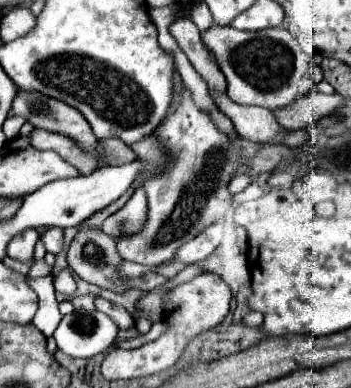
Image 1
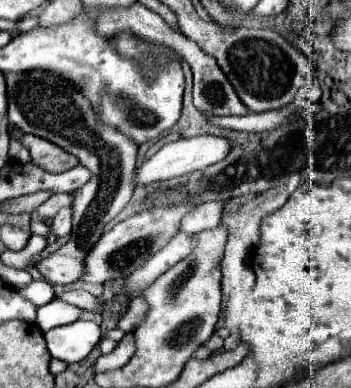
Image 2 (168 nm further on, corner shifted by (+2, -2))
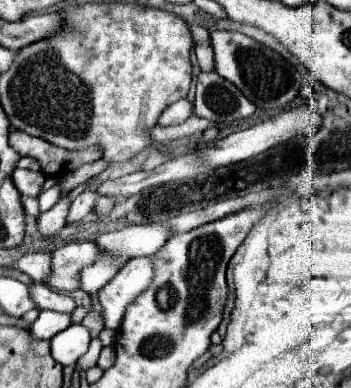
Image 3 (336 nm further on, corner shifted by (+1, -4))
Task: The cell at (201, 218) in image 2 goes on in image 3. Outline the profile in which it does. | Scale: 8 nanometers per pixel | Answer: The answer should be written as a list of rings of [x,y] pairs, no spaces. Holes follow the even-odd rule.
[[[127,225],[123,229],[115,229],[109,233],[101,233],[95,237],[95,245],[101,251],[101,259],[83,267],[81,275],[79,275],[79,289],[85,293],[95,293],[99,291],[105,283],[109,283],[115,273],[131,259],[135,257],[145,257],[145,255],[153,255],[153,251],[159,251],[165,241],[169,239],[169,235],[165,235],[165,227],[157,227],[157,225]]]

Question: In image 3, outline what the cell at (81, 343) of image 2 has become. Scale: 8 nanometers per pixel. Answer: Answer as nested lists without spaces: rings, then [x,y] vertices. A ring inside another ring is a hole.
[[[71,325],[51,339],[53,359],[57,359],[61,365],[75,365],[77,359],[87,353],[89,343],[91,333],[83,325]]]

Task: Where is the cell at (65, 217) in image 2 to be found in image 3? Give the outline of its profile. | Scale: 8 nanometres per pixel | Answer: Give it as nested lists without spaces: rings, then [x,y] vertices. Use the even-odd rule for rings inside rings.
[[[83,191],[73,203],[71,203],[71,211],[67,215],[67,223],[75,223],[85,219],[89,213],[95,211],[95,201],[97,201],[99,193],[97,191]]]

